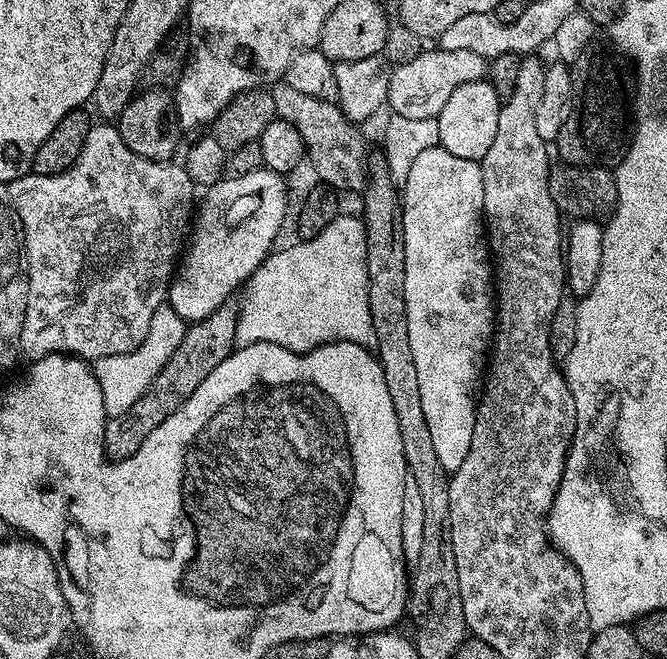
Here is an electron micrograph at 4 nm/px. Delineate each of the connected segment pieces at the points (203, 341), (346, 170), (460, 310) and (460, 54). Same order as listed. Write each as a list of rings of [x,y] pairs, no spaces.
[[[229,302],[218,306],[214,314],[187,325],[178,350],[174,350],[166,366],[158,370],[158,378],[150,382],[146,394],[142,394],[142,398],[138,398],[138,402],[130,406],[127,414],[109,419],[104,428],[104,446],[109,457],[119,458],[134,454],[134,450],[138,450],[138,446],[146,442],[150,430],[158,430],[161,422],[174,414],[174,410],[178,410],[178,406],[182,406],[186,398],[190,398],[190,394],[198,390],[198,386],[202,386],[202,378],[206,378],[206,374],[210,374],[210,370],[214,370],[218,362],[225,360],[234,351],[237,347],[236,319],[239,313],[239,303]]]
[[[287,82],[277,83],[271,93],[277,117],[290,122],[290,126],[294,126],[298,134],[302,134],[306,160],[309,165],[312,163],[312,168],[316,171],[315,179],[340,194],[363,193],[370,176],[366,167],[366,161],[369,159],[368,148],[364,145],[363,134],[356,129],[359,127],[345,116],[339,103],[310,94],[298,94],[298,90],[294,90]]]
[[[439,146],[422,150],[414,158],[414,166],[410,166],[410,174],[402,186],[400,221],[406,246],[406,322],[410,322],[410,350],[414,350],[414,366],[418,369],[422,410],[426,413],[426,426],[430,426],[430,438],[434,438],[434,451],[451,474],[466,462],[466,454],[470,454],[478,393],[496,326],[494,260],[486,239],[479,163],[470,158],[457,158]]]
[[[437,47],[435,51],[422,50],[418,58],[410,58],[410,62],[395,65],[391,69],[388,77],[387,107],[392,108],[395,115],[402,118],[435,118],[440,115],[442,106],[446,106],[450,94],[458,90],[458,86],[485,79],[489,61],[480,53],[469,48],[446,50]]]

